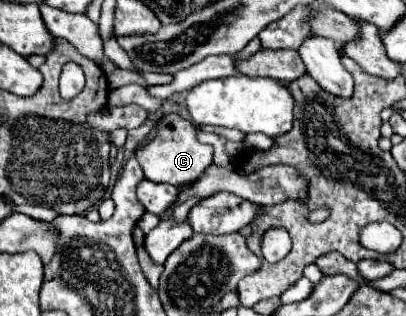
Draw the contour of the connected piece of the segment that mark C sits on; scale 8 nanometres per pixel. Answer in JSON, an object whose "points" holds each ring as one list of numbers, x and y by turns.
{"points":[[167,114,159,118,155,140,135,152,145,178,157,184,173,184,177,188,191,186,195,180,199,180,205,168,213,164,213,148,197,142,195,130,197,128,191,122,183,120,179,114]]}

